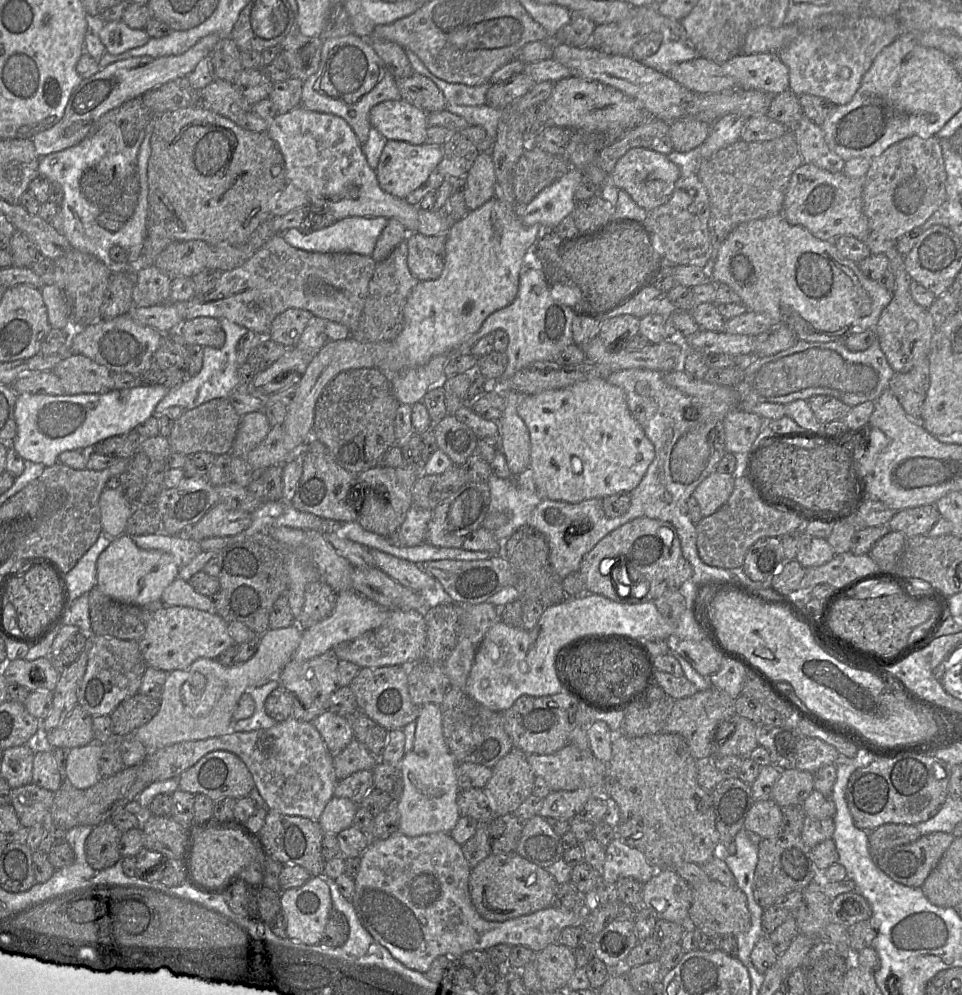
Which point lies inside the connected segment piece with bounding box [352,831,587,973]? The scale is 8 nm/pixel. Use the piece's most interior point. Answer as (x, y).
(412, 895)

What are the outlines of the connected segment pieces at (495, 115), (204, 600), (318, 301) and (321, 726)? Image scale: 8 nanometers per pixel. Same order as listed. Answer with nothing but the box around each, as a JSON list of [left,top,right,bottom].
[[447,105,502,140],[162,577,215,613],[173,234,377,337],[312,710,354,755]]

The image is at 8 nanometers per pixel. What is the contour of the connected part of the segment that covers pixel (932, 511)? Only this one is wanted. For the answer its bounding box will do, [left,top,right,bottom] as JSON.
[888,505,941,538]

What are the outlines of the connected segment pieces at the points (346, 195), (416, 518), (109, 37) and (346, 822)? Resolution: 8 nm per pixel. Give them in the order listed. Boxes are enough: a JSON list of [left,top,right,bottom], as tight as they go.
[[266,106,419,233],[384,506,432,547],[100,20,150,55],[319,796,358,835]]

